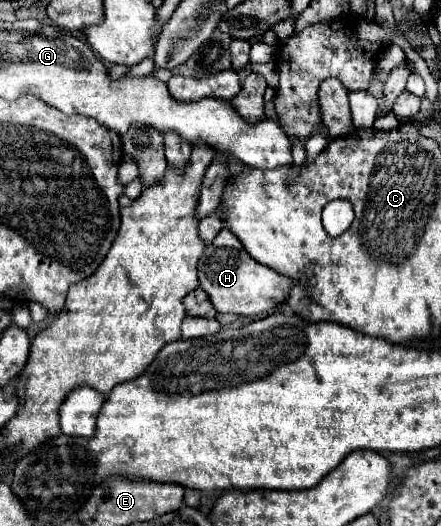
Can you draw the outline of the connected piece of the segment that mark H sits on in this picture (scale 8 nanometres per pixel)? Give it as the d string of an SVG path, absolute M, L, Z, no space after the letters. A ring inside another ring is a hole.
M221 231L213 247L217 249L205 249L199 261L199 283L201 289L209 295L217 313L237 313L247 317L271 311L275 305L285 303L293 281L249 257L241 241L231 231Z

